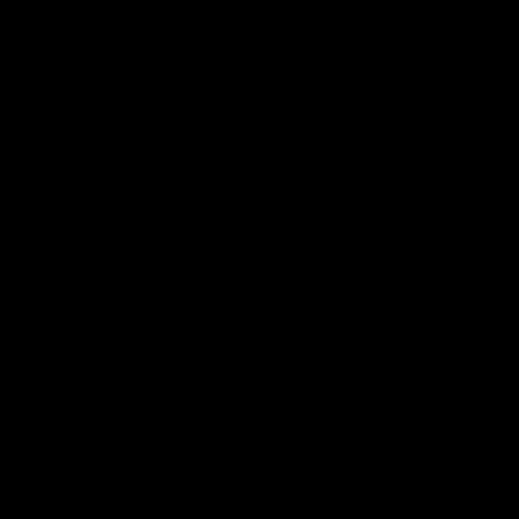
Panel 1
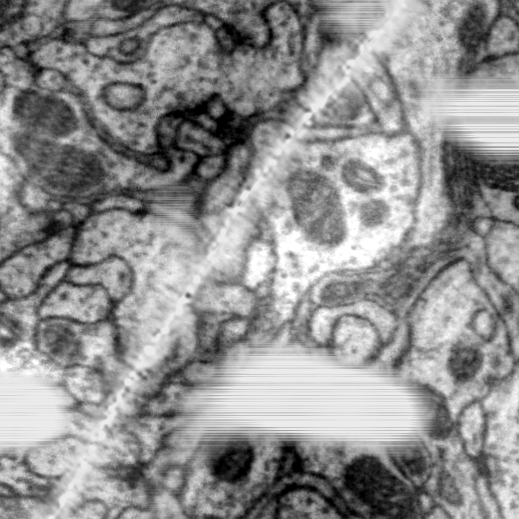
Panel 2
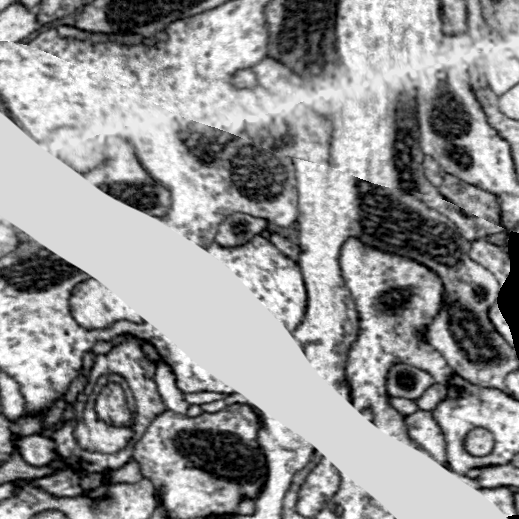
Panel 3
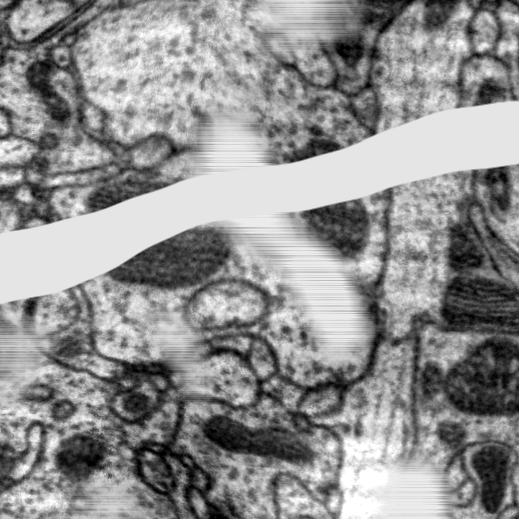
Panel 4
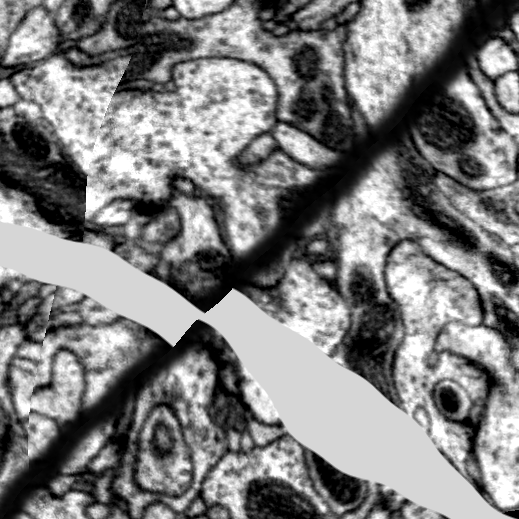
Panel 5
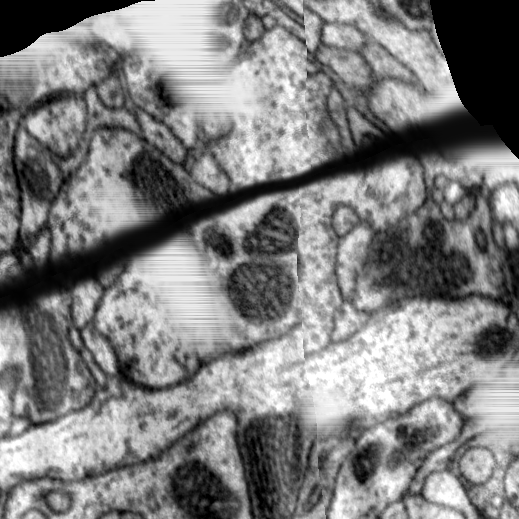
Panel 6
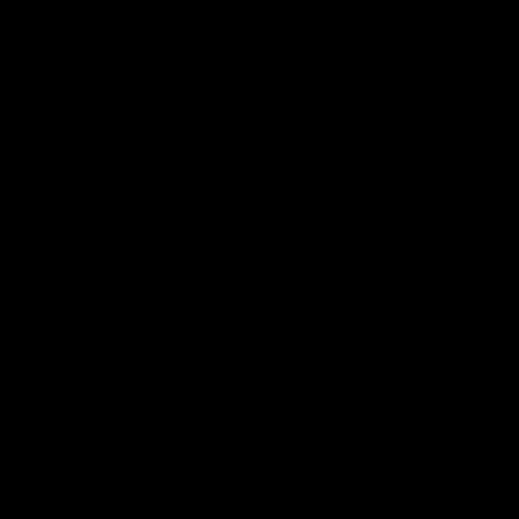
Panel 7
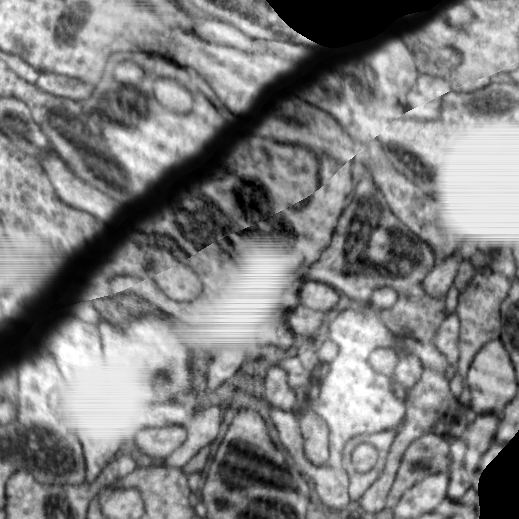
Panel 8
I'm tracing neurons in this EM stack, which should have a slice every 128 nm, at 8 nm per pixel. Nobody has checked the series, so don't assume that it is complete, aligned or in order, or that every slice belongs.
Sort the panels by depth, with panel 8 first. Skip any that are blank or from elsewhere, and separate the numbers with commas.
8, 2, 5, 3, 6, 4

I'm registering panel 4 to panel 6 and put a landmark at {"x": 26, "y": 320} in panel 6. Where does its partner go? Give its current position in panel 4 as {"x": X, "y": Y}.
{"x": 266, "y": 452}

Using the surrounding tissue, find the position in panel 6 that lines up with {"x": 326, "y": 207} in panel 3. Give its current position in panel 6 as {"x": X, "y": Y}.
{"x": 266, "y": 381}

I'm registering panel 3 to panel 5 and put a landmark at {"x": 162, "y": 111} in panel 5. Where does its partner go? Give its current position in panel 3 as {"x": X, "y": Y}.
{"x": 154, "y": 60}

